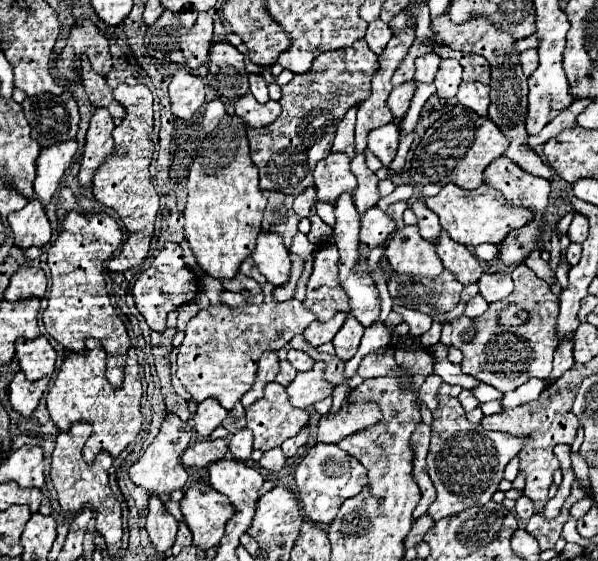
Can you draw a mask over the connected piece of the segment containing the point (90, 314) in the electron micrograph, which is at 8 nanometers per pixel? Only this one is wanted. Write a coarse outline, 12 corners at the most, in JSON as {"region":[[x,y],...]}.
{"region":[[106,213],[64,215],[48,247],[42,313],[64,349],[88,337],[120,387],[130,337],[104,263],[122,243]]}

